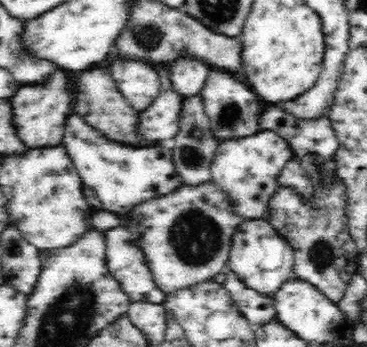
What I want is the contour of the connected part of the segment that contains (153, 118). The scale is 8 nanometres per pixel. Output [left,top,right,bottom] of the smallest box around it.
[139,67,185,142]

